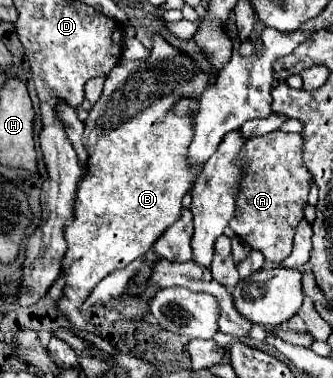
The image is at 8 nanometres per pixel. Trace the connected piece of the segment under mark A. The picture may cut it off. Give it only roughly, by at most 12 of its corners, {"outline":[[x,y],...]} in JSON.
{"outline":[[298,133],[248,139],[230,229],[290,255],[308,181]]}

